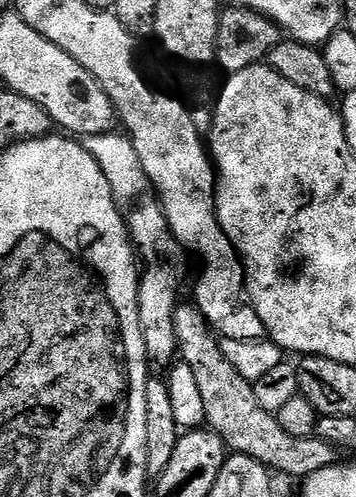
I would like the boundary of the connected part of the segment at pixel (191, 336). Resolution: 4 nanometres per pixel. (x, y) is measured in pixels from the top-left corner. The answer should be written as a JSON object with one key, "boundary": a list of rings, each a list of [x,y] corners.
{"boundary":[[[179,304],[174,311],[173,327],[176,331],[180,361],[192,369],[197,390],[203,399],[205,424],[210,432],[216,434],[226,444],[231,454],[248,455],[275,474],[287,473],[290,477],[298,477],[297,479],[311,477],[316,471],[335,464],[334,446],[329,445],[327,441],[321,441],[316,435],[313,437],[288,435],[288,431],[280,427],[277,416],[264,411],[264,407],[256,403],[252,382],[244,379],[240,371],[236,371],[232,363],[228,363],[221,344],[216,340],[215,334],[196,305]]]}

